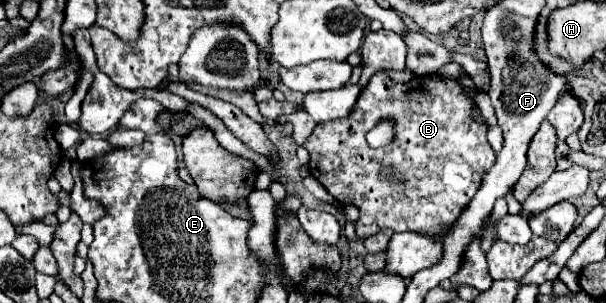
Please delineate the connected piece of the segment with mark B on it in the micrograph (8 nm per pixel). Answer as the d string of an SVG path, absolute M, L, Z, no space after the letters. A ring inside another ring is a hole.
M377 72L369 80L369 84L361 90L359 100L355 102L351 114L347 118L339 118L339 120L317 124L315 130L313 130L313 134L307 138L305 148L309 150L309 156L311 156L311 160L309 160L309 174L313 178L317 178L327 188L327 192L331 196L335 196L341 204L351 204L351 206L359 208L359 232L357 232L359 238L369 238L371 234L377 234L383 228L389 228L393 232L417 232L417 234L425 234L425 236L441 236L443 226L453 224L459 218L459 214L463 212L463 208L469 204L469 200L475 196L475 192L479 190L483 172L487 172L495 164L495 152L493 152L493 148L487 142L487 124L481 124L481 122L477 122L473 118L473 102L463 94L459 82L455 78L445 78L441 74L425 74L425 76L415 76L415 78L407 80L407 82L395 82L385 72ZM387 116L389 118L395 118L395 122L397 122L395 124L395 138L393 138L391 144L373 150L367 144L365 134L377 124L377 120L387 118Z

